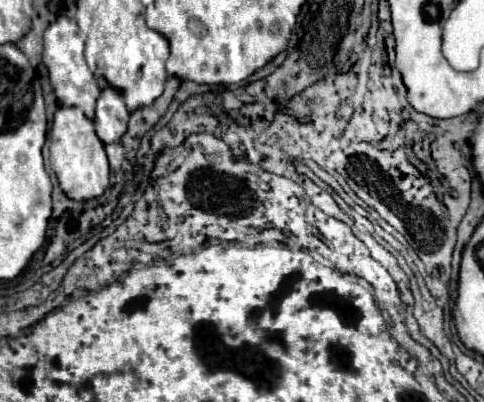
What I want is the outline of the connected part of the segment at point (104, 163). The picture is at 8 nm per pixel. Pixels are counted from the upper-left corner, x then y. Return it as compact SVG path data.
M60 106L54 114L54 124L50 130L50 164L60 182L64 194L72 200L90 200L104 194L110 186L108 182L108 158L104 152L104 142L94 130L94 122L84 116L80 108Z

